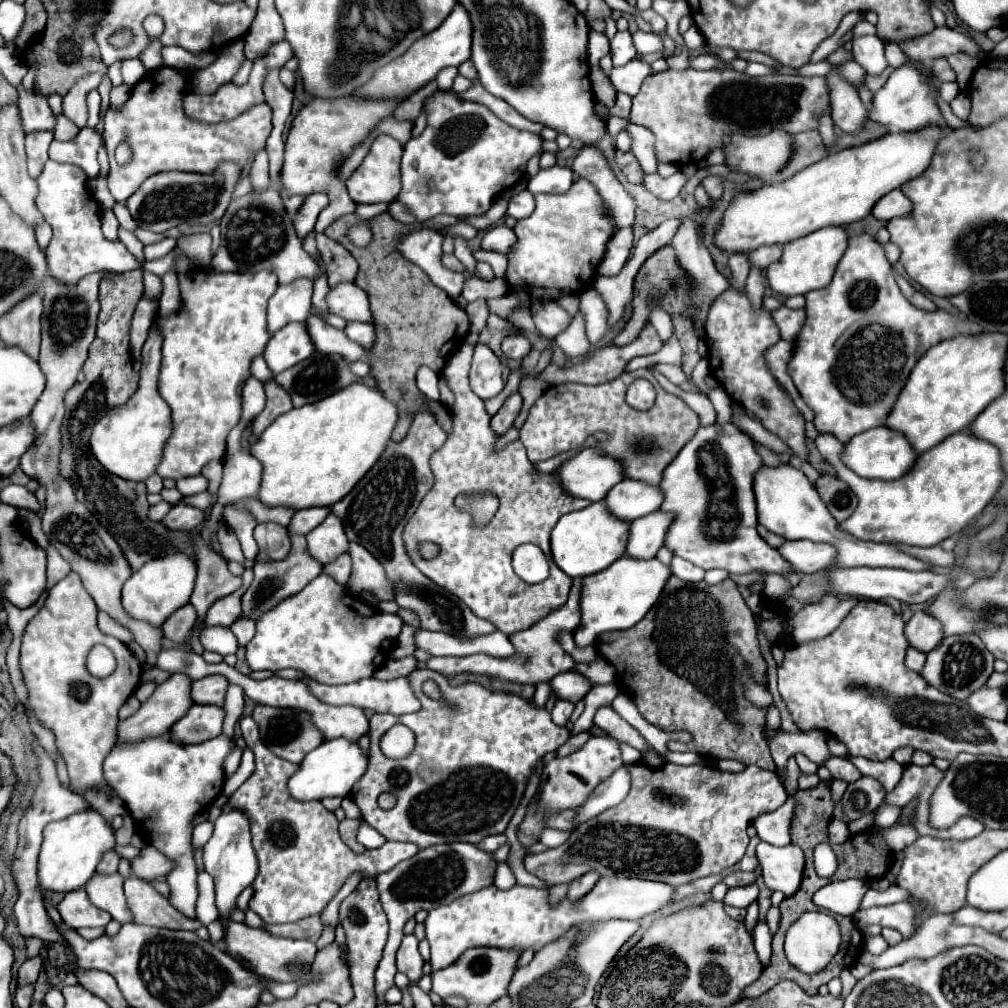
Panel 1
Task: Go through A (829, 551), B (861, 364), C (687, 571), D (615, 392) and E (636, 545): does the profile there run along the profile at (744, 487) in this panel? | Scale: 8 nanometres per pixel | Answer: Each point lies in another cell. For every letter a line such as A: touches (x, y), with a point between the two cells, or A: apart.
A: touches (786, 560)
B: apart
C: touches (690, 561)
D: touches (678, 454)
E: touches (670, 526)

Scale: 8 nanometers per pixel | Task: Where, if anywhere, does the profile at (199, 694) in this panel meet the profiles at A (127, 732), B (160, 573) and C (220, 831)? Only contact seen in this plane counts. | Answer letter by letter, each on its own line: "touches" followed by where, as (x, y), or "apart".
A: touches (190, 692)
B: apart
C: apart

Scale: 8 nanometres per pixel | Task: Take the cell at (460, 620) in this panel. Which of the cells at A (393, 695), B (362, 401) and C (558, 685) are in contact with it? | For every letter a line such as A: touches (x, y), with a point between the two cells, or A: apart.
A: apart
B: touches (362, 476)
C: apart

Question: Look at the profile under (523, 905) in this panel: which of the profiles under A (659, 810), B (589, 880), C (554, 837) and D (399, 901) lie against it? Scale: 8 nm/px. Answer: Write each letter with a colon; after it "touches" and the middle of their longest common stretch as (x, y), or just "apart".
A: touches (640, 878)
B: touches (585, 895)
C: apart
D: touches (460, 897)

